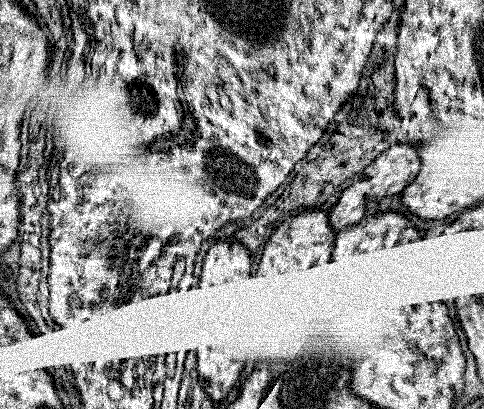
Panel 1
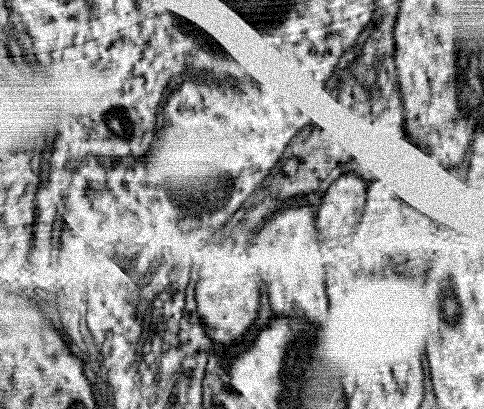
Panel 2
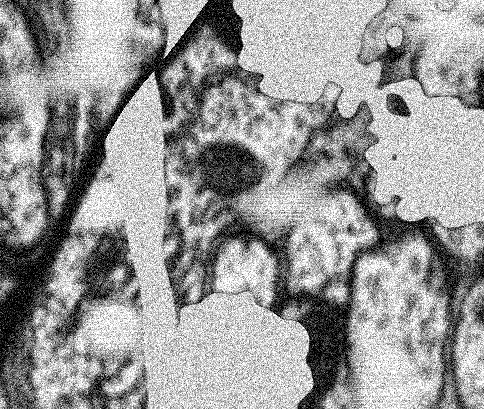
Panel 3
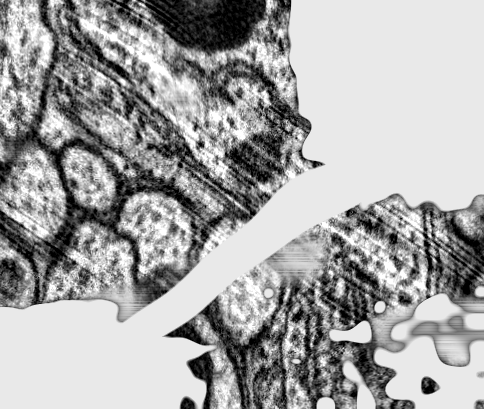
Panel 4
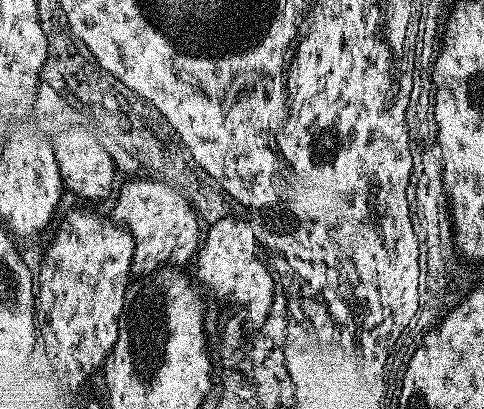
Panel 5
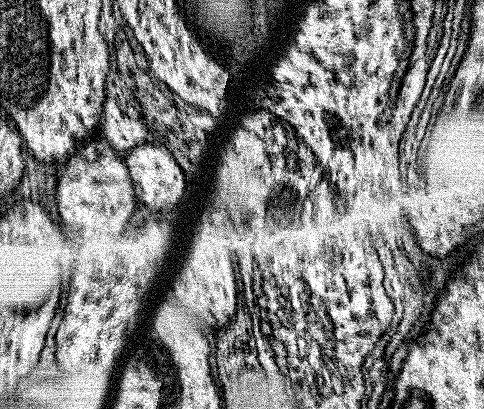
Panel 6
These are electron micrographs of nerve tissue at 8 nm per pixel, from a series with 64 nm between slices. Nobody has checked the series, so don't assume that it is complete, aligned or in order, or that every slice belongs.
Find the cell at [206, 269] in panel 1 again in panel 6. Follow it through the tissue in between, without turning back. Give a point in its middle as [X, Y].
[201, 269]

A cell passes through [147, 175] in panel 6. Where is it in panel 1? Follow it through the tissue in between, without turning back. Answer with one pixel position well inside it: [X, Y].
[392, 173]

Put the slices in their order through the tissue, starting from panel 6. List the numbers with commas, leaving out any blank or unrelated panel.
6, 5, 4, 3, 2, 1

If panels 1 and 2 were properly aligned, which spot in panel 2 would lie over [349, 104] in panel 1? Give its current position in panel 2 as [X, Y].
[347, 59]

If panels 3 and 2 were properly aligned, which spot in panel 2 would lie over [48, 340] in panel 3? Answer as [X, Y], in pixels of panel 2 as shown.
[127, 387]

